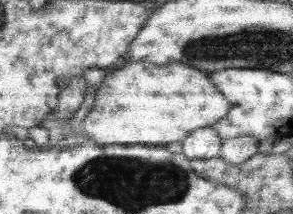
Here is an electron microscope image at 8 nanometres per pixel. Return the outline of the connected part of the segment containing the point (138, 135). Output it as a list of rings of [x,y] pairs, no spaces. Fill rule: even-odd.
[[[150,61],[127,62],[124,67],[105,75],[96,90],[94,106],[81,122],[80,130],[86,134],[91,142],[98,145],[142,145],[165,146],[168,143],[181,142],[186,135],[195,129],[211,127],[216,121],[228,114],[230,107],[224,95],[212,85],[208,79],[210,75],[198,71],[194,67],[182,63],[168,65],[154,65]]]

